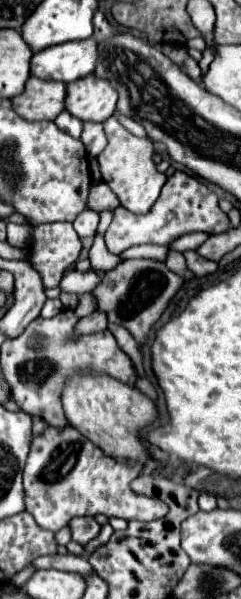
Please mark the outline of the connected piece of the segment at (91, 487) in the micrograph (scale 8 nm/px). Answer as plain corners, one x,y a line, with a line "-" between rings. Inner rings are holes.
48,426
42,434
34,434
30,442
30,454
24,468
24,502
26,512
30,512
36,524
44,530
58,532
76,516
98,516
104,514
108,518
124,518
124,520
142,520
150,522
156,518
164,518
168,514
168,506
158,498
144,498
130,488
130,482
142,474
142,466
138,462
126,460
120,462
108,454
104,454
96,444
92,444
86,436
82,436
74,426

